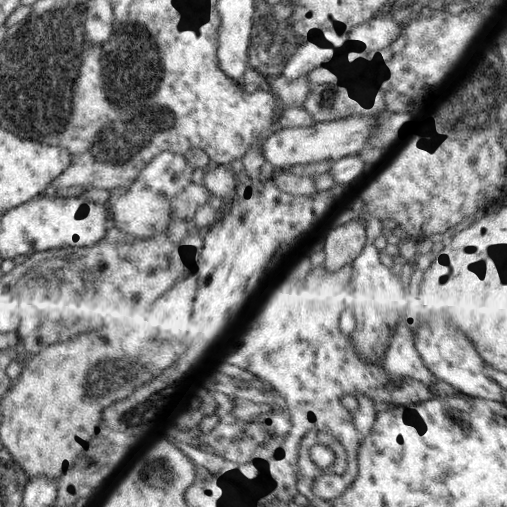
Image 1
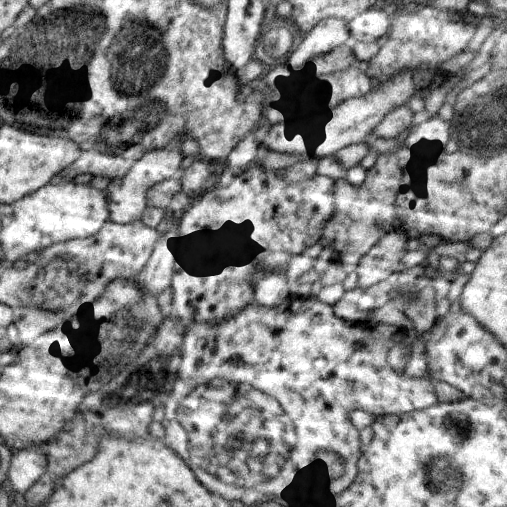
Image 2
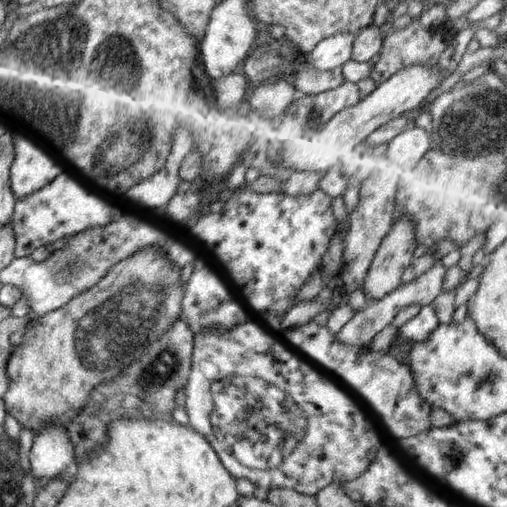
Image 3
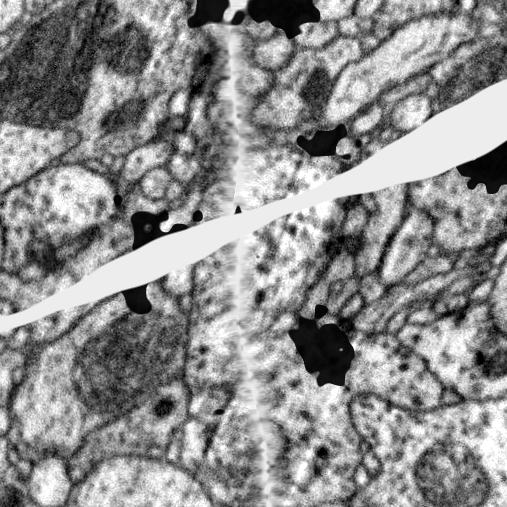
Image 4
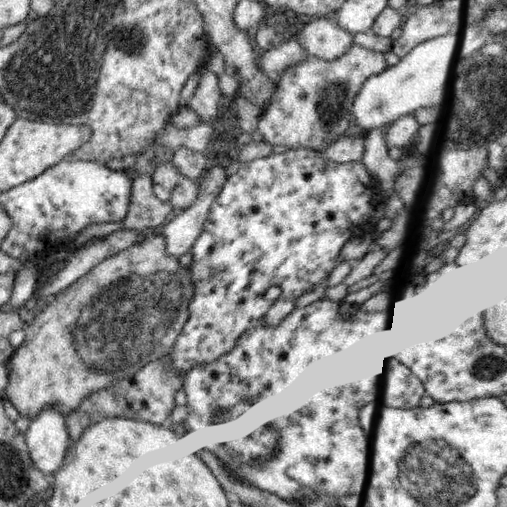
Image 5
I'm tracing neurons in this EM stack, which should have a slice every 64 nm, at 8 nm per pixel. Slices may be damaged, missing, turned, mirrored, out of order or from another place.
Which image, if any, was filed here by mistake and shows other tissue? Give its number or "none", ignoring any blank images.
none

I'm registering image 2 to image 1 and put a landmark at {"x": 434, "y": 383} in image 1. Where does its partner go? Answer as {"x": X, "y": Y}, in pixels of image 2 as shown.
{"x": 444, "y": 389}

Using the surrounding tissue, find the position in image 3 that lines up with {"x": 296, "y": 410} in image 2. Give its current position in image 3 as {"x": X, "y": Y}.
{"x": 313, "y": 402}

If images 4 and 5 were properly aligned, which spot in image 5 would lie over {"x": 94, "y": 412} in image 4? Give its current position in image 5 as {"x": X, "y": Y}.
{"x": 88, "y": 375}

